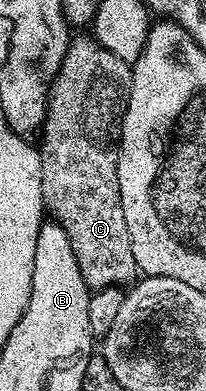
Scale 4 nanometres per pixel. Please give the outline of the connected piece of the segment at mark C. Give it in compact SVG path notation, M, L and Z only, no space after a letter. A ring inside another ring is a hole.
M73 38L69 42L62 65L50 84L49 109L44 115L43 134L38 142L40 188L47 214L70 239L82 281L86 281L92 291L100 291L103 287L123 288L138 275L118 189L120 120L128 106L126 76L130 63L127 59L116 59L109 71L92 71L87 79L84 74L91 69L91 61L76 59L83 47L80 39ZM60 91L68 99L80 99L80 103L56 107L60 103ZM100 94L104 94L104 103L96 99Z

